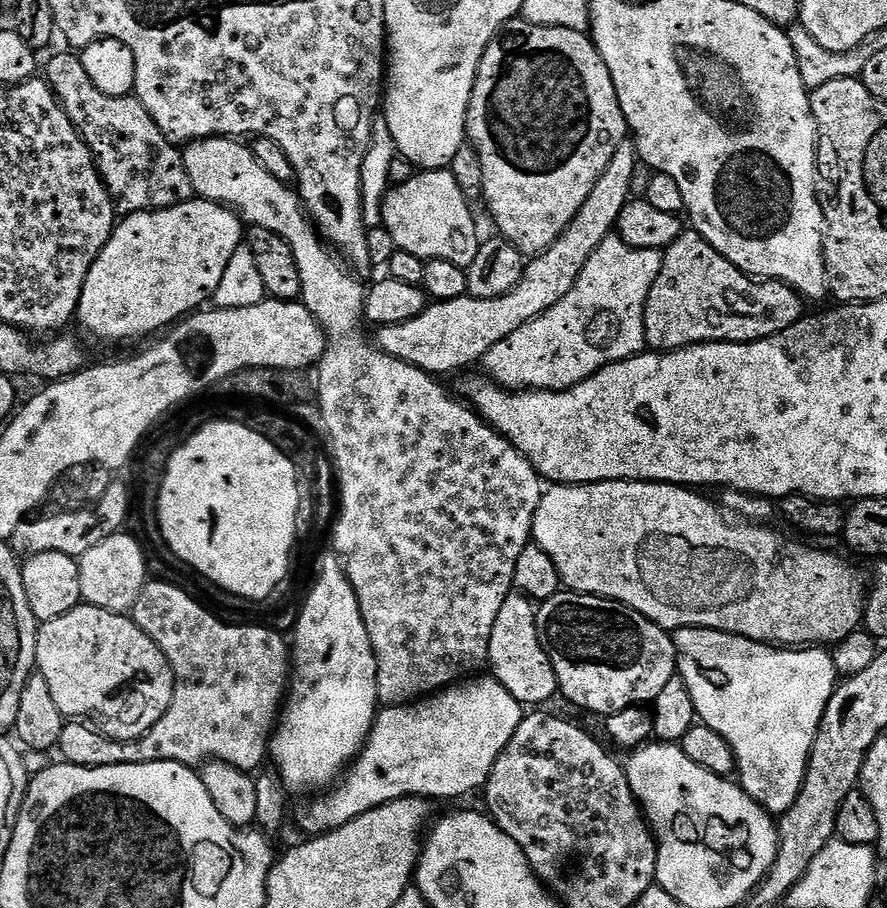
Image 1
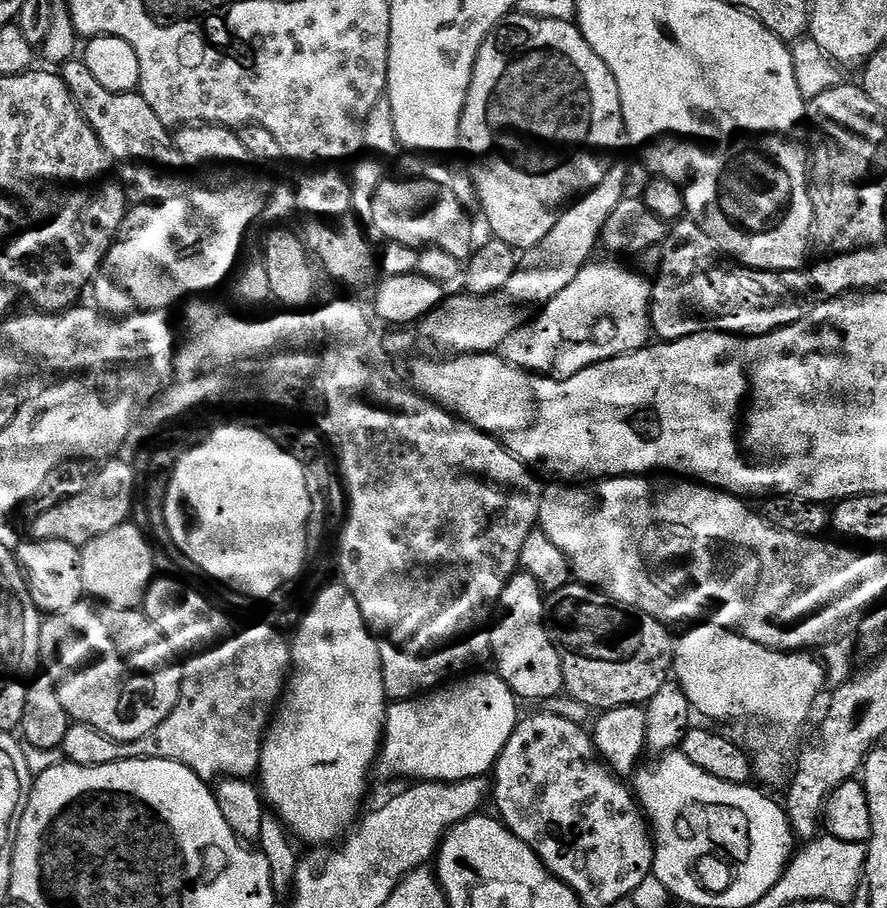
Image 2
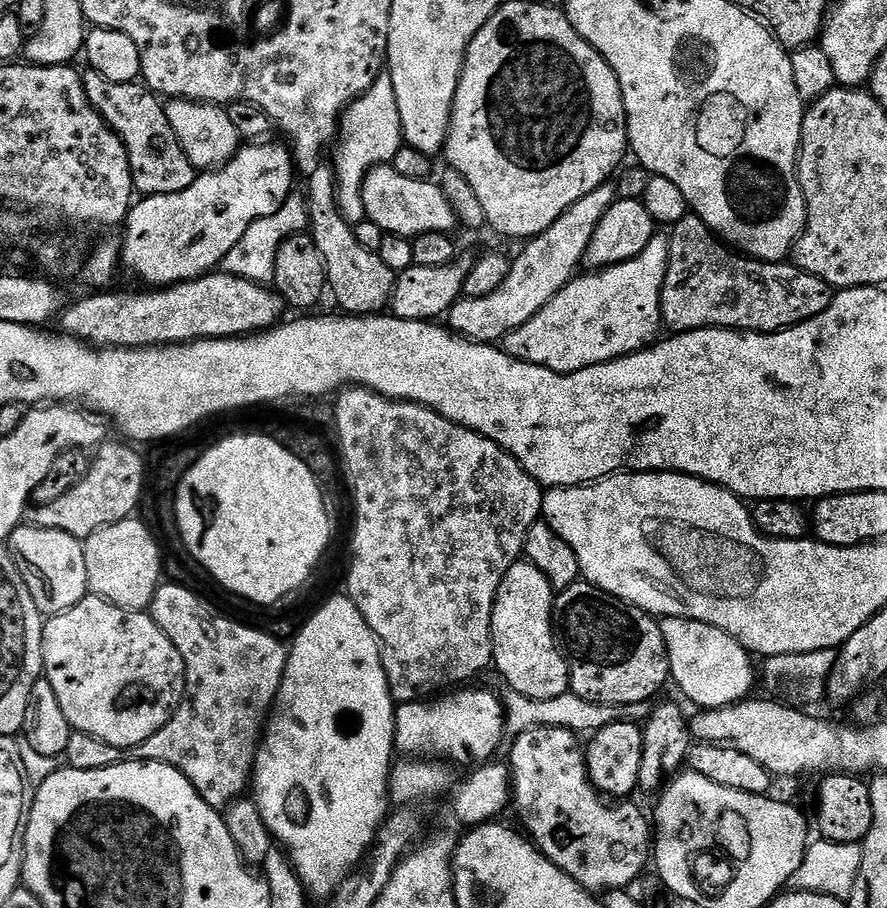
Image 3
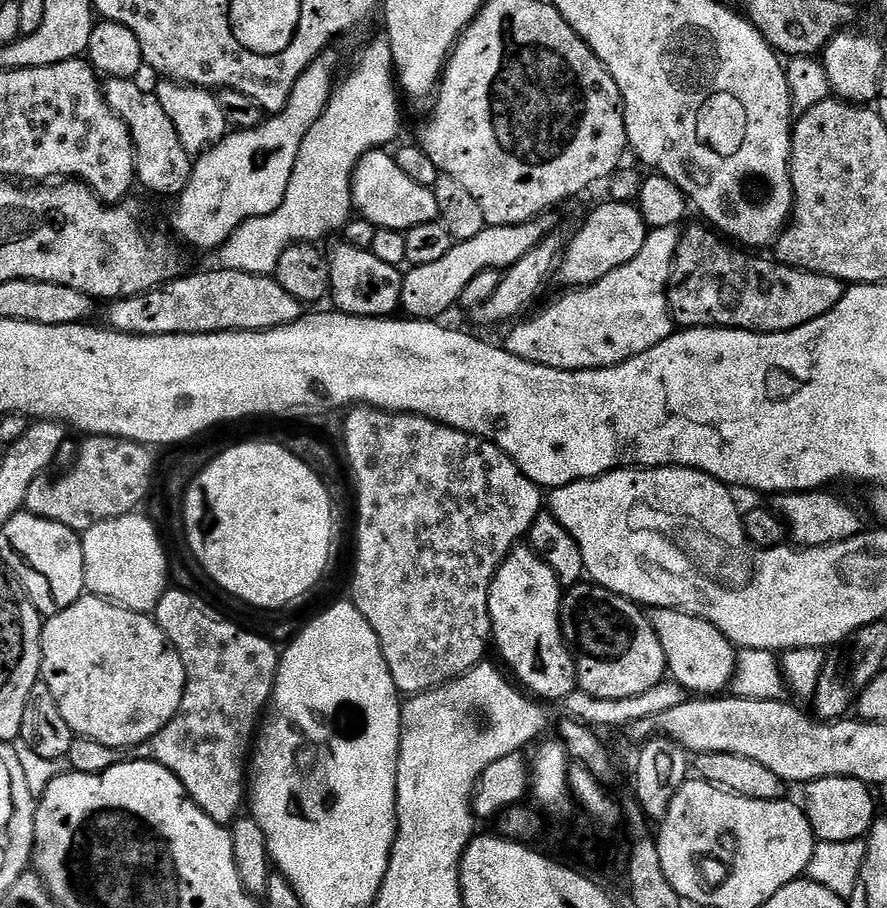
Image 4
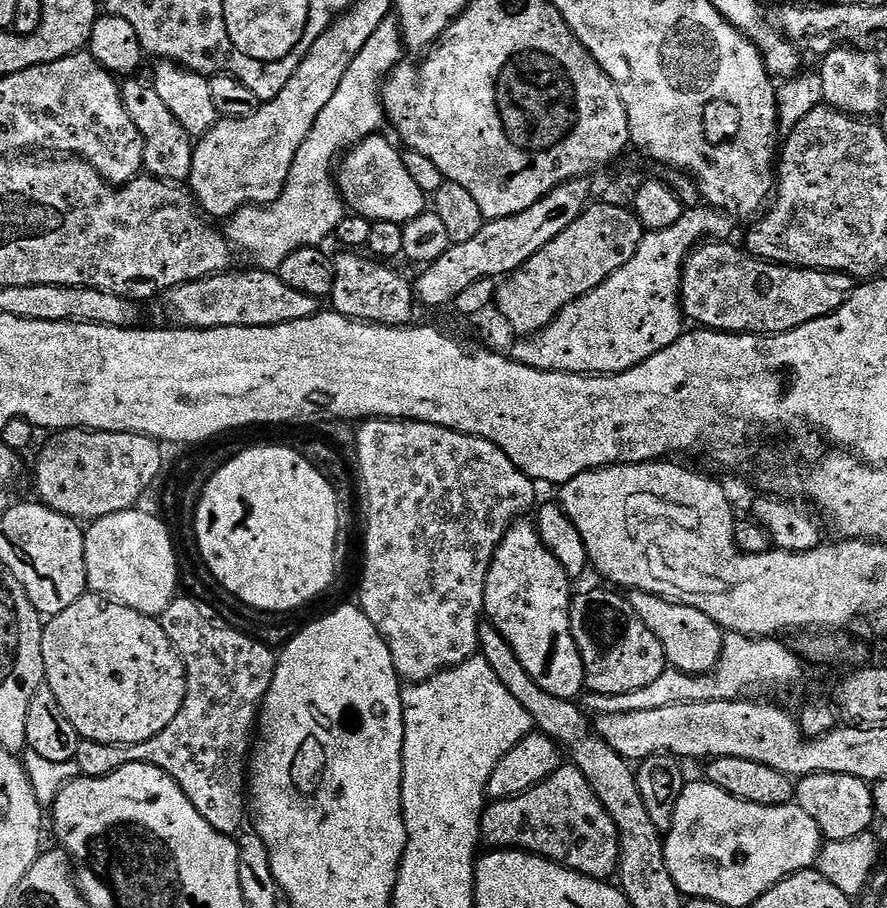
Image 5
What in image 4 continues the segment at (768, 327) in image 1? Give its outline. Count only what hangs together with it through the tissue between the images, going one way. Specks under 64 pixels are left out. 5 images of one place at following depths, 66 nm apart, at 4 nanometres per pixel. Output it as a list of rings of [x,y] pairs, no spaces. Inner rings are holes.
[[[703,223],[690,224],[681,231],[668,283],[668,309],[681,329],[741,328],[747,332],[789,332],[806,322],[814,322],[814,318],[822,318],[822,314],[834,310],[834,306],[842,302],[846,291],[844,281],[806,272],[803,268],[787,268],[785,264],[771,259],[759,260],[756,257],[759,255],[737,250],[731,243],[725,242],[711,227]]]

